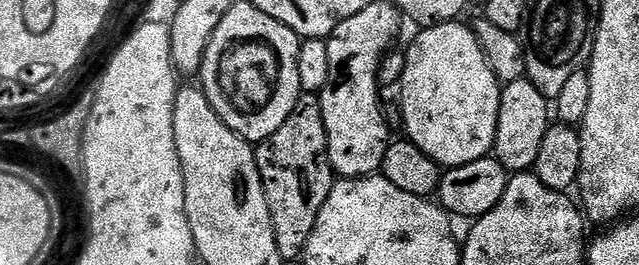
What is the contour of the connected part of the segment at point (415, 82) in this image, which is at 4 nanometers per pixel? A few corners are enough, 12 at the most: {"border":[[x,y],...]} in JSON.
{"border":[[474,31],[406,49],[406,139],[440,169],[492,155],[503,89]]}

